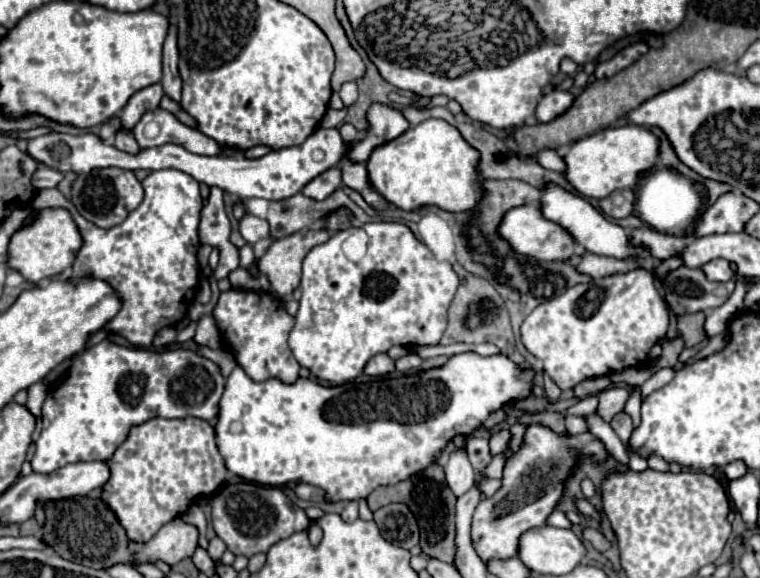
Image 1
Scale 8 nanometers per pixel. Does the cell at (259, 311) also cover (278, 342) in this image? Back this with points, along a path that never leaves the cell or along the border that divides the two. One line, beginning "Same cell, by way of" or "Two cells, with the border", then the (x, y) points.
Same cell, by way of (262, 333)

